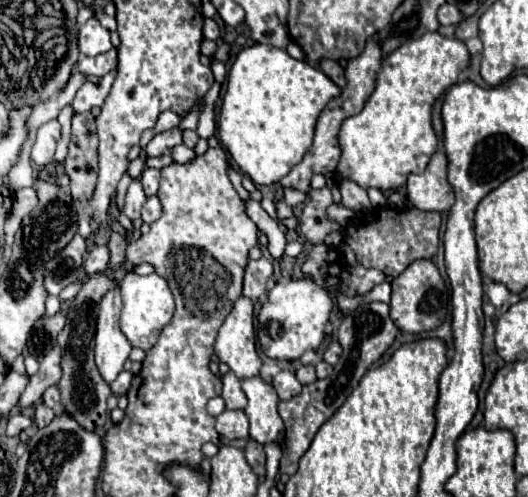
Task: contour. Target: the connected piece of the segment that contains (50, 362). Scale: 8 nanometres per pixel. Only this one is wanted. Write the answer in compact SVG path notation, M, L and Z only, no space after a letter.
M56 346L56 348L52 348L52 352L48 352L44 356L44 360L40 362L40 370L34 376L30 376L30 382L28 382L26 390L22 392L18 406L26 408L26 406L38 404L44 390L48 386L56 386L60 376L62 376L62 372L60 372L60 348Z

